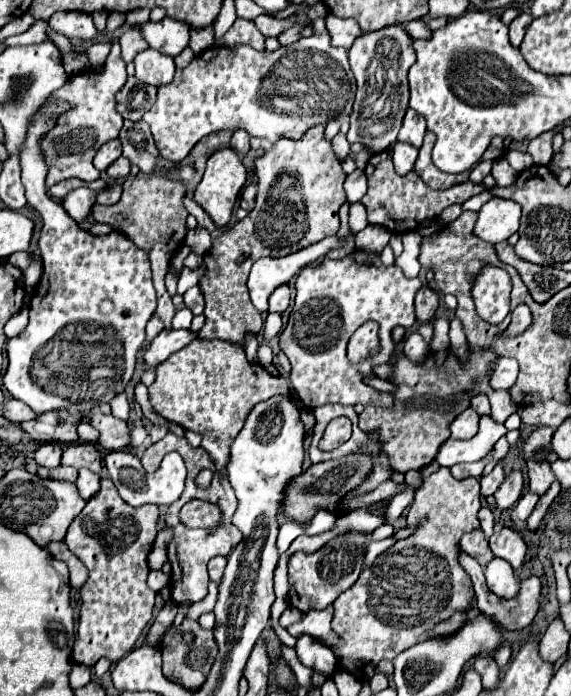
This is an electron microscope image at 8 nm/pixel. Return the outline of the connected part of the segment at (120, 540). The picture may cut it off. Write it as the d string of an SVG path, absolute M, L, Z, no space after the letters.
M109 478L101 480L101 490L73 518L65 544L87 566L89 578L81 588L81 612L73 660L95 666L99 658L117 662L129 654L151 620L155 592L147 586L147 554L157 534L159 510L153 504L129 506Z

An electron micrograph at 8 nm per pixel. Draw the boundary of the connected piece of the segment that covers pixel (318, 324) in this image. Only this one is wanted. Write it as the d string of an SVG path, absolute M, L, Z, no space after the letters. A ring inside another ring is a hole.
M361 250L351 252L343 260L329 260L325 258L321 264L313 268L303 268L295 282L297 298L295 306L291 310L287 328L281 332L279 346L287 354L291 362L291 386L297 390L299 400L305 404L305 408L313 410L323 404L363 404L363 406L375 406L375 408L393 408L393 394L381 392L371 388L363 378L373 376L373 368L379 364L389 364L395 352L395 344L391 340L391 330L395 326L413 326L415 324L415 312L413 312L413 298L423 288L423 282L419 278L405 278L399 266L383 266L377 254L365 254ZM367 320L375 320L381 324L381 352L377 358L371 358L369 364L353 366L347 360L347 342L351 334Z

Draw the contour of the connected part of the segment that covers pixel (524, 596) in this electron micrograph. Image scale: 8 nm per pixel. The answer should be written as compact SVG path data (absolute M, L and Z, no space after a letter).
M461 552L461 566L465 566L467 574L473 580L473 588L477 594L477 608L483 614L497 616L497 622L501 622L505 630L521 630L533 622L541 598L541 580L537 576L531 576L521 582L521 592L517 598L505 600L495 596L487 588L485 576L481 572L483 568L479 566L477 560L473 560L465 552Z

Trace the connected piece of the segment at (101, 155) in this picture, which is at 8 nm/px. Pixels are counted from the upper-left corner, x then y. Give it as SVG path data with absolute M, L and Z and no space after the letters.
M109 140L109 142L105 142L105 144L99 148L93 164L103 172L103 170L107 170L107 166L109 166L111 162L115 162L119 156L121 156L121 142L119 142L119 140Z

